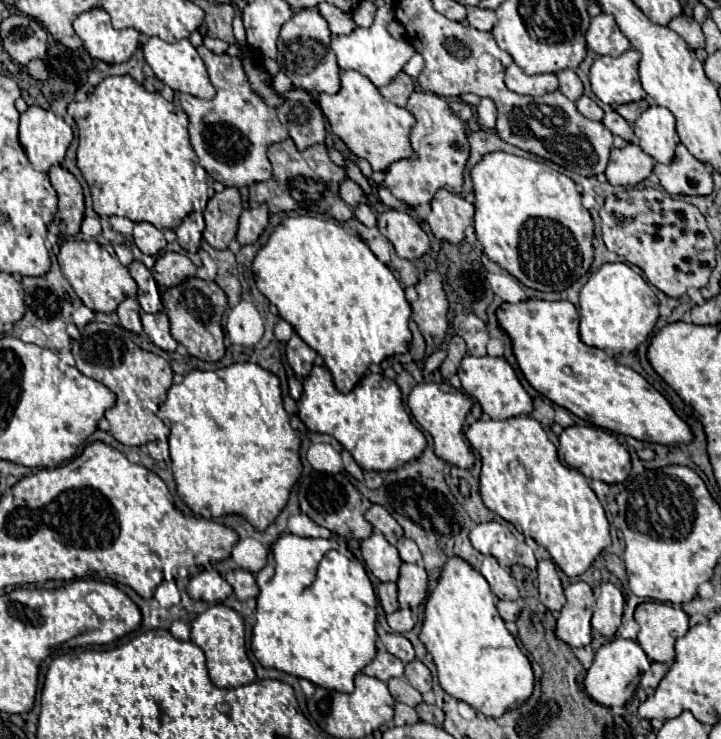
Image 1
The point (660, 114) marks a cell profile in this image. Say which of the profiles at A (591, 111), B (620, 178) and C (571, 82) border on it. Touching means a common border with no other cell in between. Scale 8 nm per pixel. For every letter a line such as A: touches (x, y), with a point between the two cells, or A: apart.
A: apart
B: touches (645, 152)
C: apart

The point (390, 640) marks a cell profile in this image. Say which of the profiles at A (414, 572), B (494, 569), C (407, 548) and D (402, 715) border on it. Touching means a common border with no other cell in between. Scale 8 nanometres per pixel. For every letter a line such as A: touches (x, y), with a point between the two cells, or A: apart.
A: apart
B: apart
C: apart
D: apart

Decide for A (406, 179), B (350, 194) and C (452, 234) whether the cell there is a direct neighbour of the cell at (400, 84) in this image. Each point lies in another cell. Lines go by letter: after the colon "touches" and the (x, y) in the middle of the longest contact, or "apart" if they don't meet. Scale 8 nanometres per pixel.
A: touches (409, 96)
B: apart
C: apart

